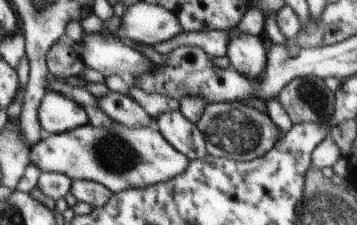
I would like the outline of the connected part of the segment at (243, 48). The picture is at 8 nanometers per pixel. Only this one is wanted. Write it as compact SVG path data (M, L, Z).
M234 32L226 50L231 67L249 81L259 80L260 75L266 70L267 51L260 36L253 37Z

